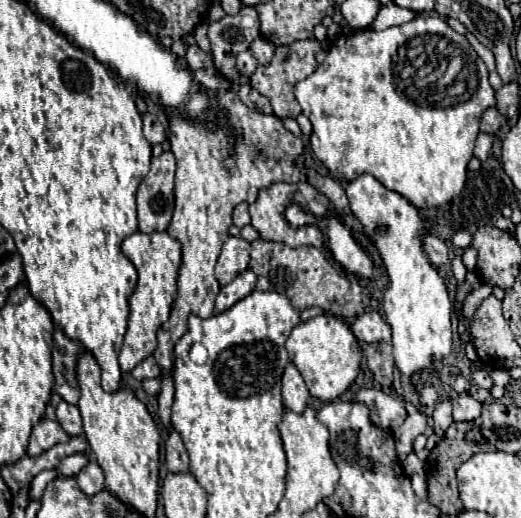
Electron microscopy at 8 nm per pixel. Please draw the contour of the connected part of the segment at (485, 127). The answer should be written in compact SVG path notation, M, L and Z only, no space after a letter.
M489 107L483 115L481 115L481 133L491 133L495 135L501 125L505 123L505 117L495 109L495 107Z

